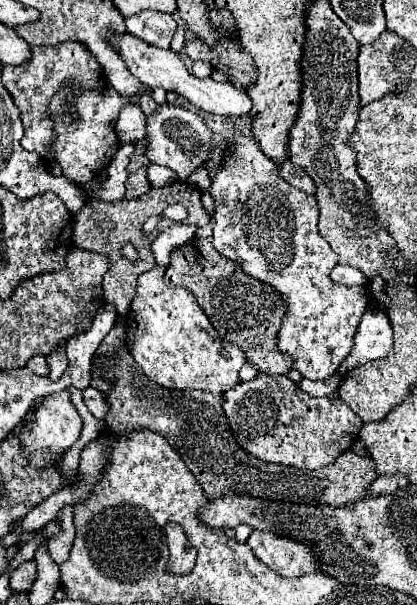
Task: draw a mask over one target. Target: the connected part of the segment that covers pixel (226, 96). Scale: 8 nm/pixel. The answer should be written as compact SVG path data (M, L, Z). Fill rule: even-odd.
M112 32L112 36L108 36L112 46L116 48L116 52L122 56L124 64L130 68L130 72L146 86L150 86L152 90L154 88L164 88L164 90L172 90L184 98L188 98L188 102L192 102L194 106L206 110L206 112L214 112L214 114L220 114L228 120L234 120L234 118L240 118L240 116L246 116L248 110L252 108L252 102L250 98L244 94L242 88L236 88L234 84L226 84L226 82L214 82L210 78L196 78L192 74L188 74L182 58L174 52L174 50L162 50L162 48L156 48L156 46L150 46L142 40L138 40L136 36L124 32Z

